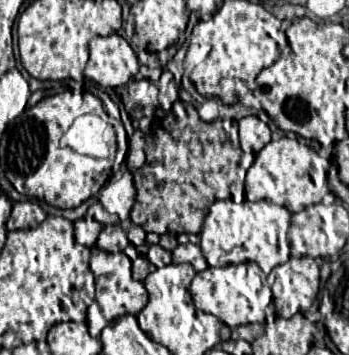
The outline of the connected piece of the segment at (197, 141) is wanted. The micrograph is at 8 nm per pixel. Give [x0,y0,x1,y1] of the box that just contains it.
[130,99,255,235]

